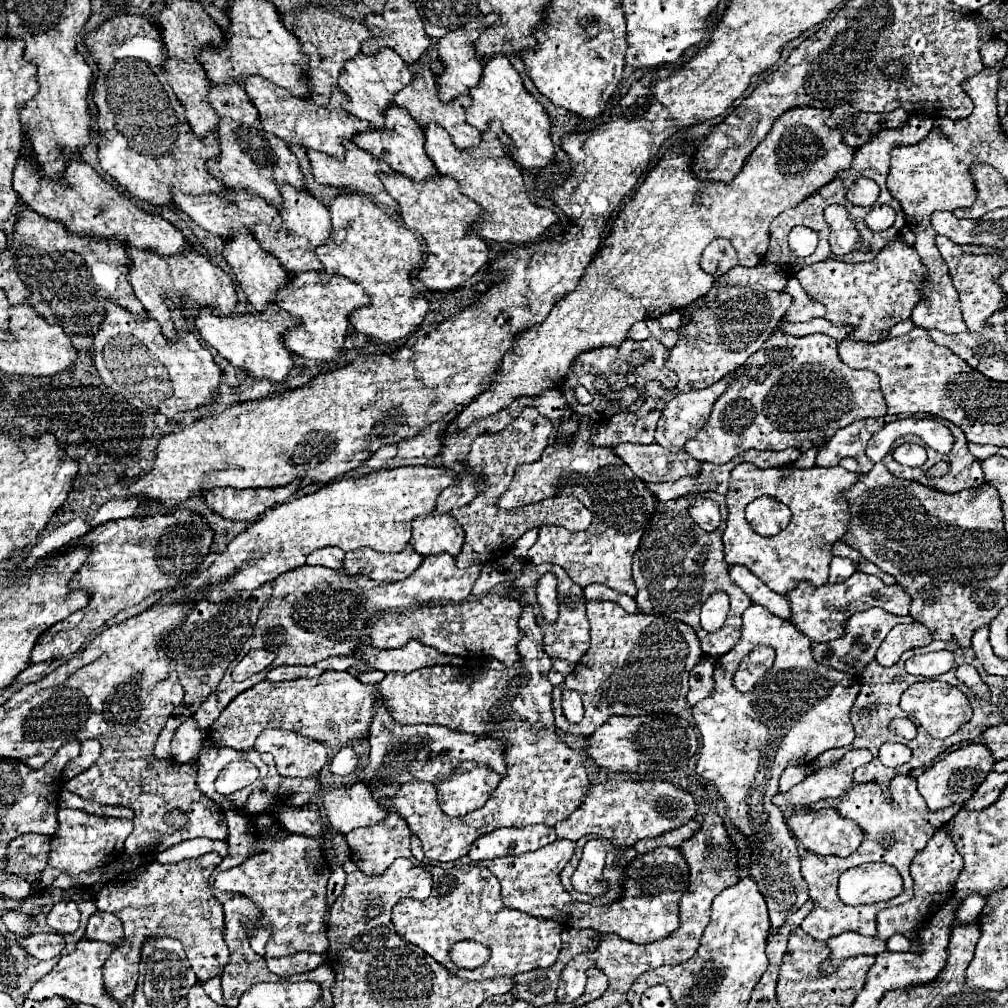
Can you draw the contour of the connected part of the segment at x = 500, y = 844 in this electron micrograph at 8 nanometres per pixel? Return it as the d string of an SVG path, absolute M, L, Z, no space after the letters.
M544 824L530 826L530 828L498 828L486 838L478 838L476 844L470 848L472 854L468 854L474 862L478 860L490 860L496 856L506 854L520 854L528 850L542 848L556 840L556 830Z

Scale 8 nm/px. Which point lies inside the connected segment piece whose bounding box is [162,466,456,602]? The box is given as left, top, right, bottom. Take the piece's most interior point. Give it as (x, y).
(375, 510)

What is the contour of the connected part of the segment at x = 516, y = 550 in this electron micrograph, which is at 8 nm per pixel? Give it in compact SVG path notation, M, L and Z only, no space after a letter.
M538 528L528 530L522 538L516 540L516 544L512 548L512 554L516 554L516 558L526 558L526 554L528 554L530 546L536 542L536 538L538 538Z

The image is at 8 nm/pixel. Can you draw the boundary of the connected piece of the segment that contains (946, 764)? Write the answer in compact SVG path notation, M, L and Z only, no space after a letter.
M984 744L962 746L960 750L950 752L948 756L938 760L934 766L930 766L926 772L922 772L916 778L918 792L924 796L930 810L940 810L950 804L956 804L956 802L964 804L976 792L976 788L984 782L984 778L992 770L992 764L994 764L994 760L992 760L992 752L988 750L988 746L984 746Z

